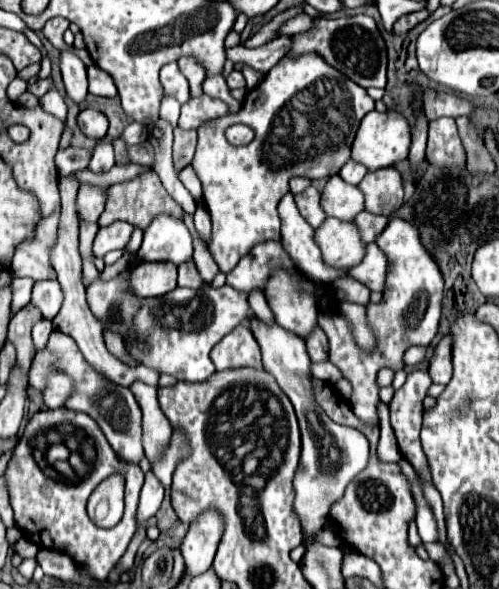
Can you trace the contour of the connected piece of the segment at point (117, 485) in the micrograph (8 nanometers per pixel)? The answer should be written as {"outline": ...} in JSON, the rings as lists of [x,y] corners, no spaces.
{"outline":[[[115,474],[103,480],[89,498],[89,518],[101,526],[111,528],[118,524],[124,512],[125,479]]]}

